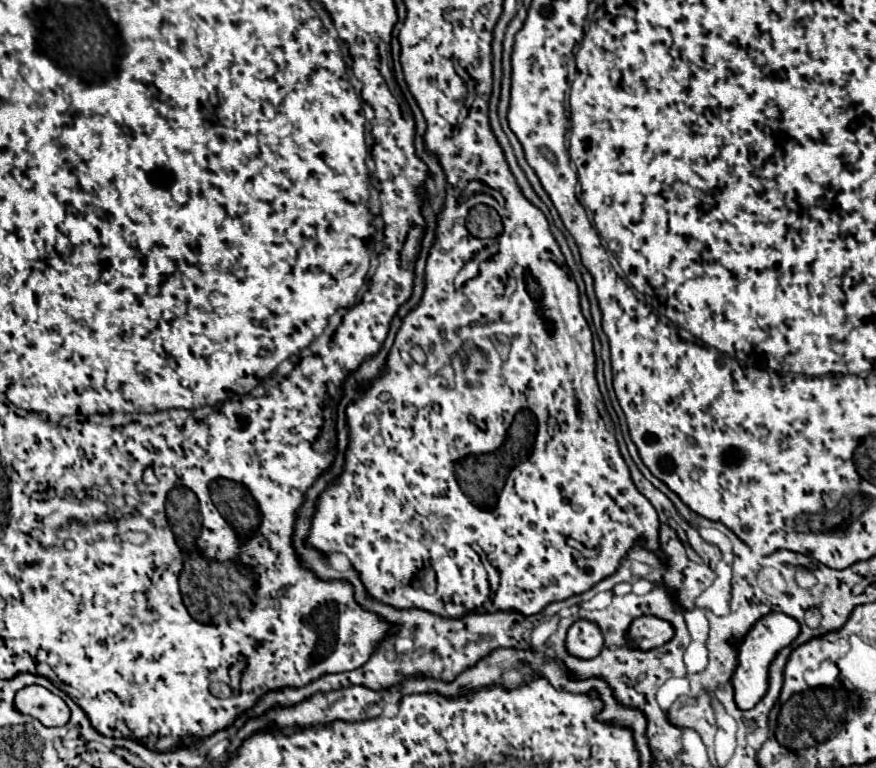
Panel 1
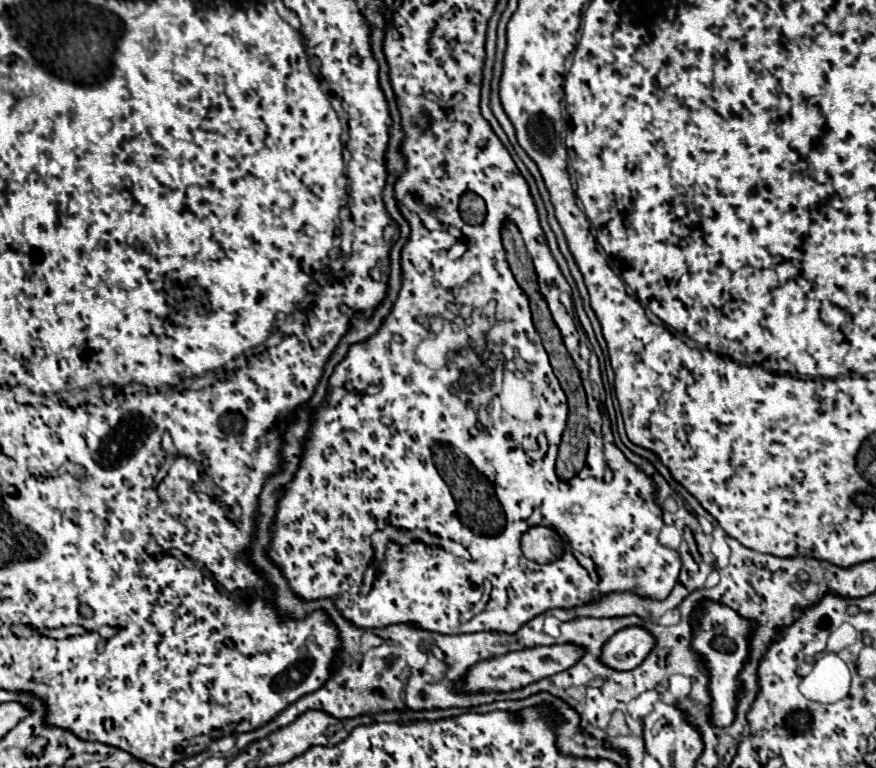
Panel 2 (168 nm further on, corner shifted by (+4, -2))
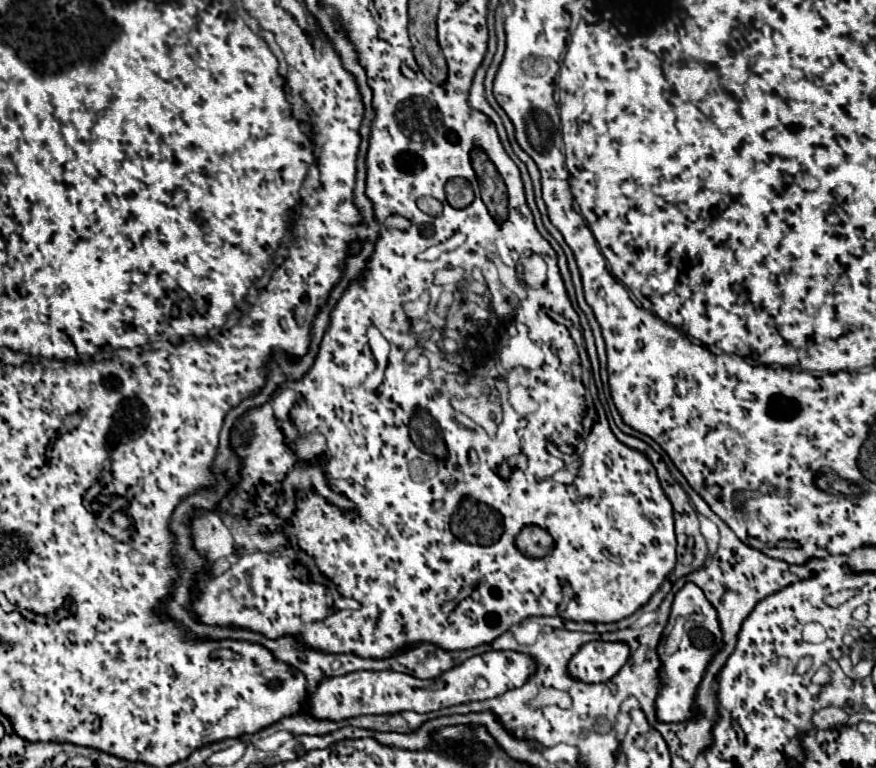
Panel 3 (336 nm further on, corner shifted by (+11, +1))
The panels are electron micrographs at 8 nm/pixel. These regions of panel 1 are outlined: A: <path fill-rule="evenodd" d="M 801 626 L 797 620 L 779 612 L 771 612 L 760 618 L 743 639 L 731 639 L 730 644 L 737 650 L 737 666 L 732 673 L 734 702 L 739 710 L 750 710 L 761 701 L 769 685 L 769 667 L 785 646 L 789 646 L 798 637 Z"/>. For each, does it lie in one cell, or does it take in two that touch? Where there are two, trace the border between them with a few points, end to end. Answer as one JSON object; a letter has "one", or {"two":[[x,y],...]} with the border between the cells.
{"A":"one"}

